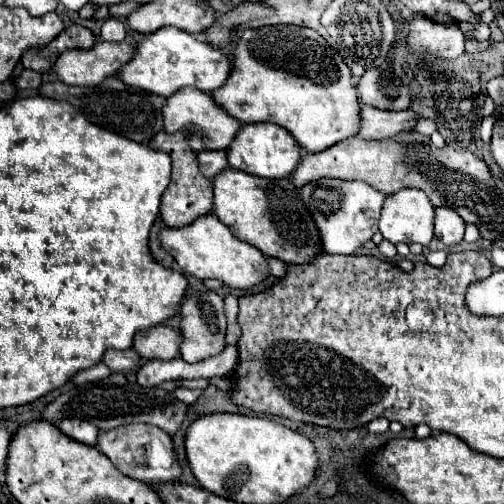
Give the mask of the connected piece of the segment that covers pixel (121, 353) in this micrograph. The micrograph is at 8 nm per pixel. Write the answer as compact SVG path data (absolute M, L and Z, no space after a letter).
M107 350L103 364L107 364L113 372L131 372L143 364L143 358L133 350Z

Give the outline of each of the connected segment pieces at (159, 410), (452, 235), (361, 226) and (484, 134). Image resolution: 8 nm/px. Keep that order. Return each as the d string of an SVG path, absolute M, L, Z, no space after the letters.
M111 374L101 382L89 382L81 386L73 386L69 392L57 396L53 402L45 406L41 418L47 418L51 424L59 424L61 418L81 418L95 424L99 430L111 430L131 422L147 422L163 428L169 434L175 434L187 416L187 404L177 400L173 392L159 388L159 402L157 402L157 388L141 388L139 384L129 384L123 374Z
M447 206L435 208L435 236L445 246L459 244L463 240L463 230L465 230L465 222L455 210Z
M323 178L301 188L301 196L321 232L325 254L355 254L377 232L377 220L385 196L361 180Z
M492 114L488 118L483 119L481 122L479 131L484 143L487 144L490 143L495 120L496 120L495 115Z

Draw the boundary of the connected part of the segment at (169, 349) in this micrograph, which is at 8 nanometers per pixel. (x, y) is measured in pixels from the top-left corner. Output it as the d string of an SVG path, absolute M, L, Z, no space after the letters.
M159 324L147 330L141 330L135 336L133 348L143 354L143 358L155 360L173 360L179 356L179 344L183 342L183 334L177 328Z

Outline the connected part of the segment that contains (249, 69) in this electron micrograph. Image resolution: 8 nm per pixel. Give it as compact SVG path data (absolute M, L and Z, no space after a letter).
M263 26L259 30L245 30L235 48L231 76L221 88L213 90L213 98L243 124L275 122L287 128L307 152L327 150L329 146L355 136L361 128L361 106L351 70L335 48L331 48L327 40L311 28Z

